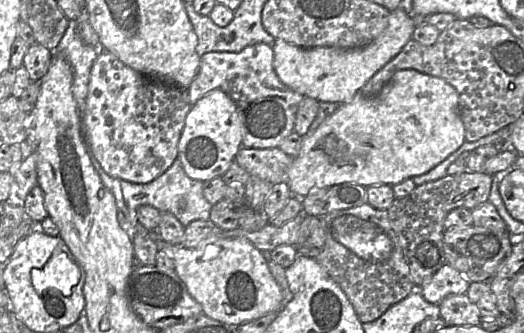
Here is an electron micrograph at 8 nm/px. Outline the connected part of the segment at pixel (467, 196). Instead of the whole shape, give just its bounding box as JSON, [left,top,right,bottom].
[387,172,493,287]

